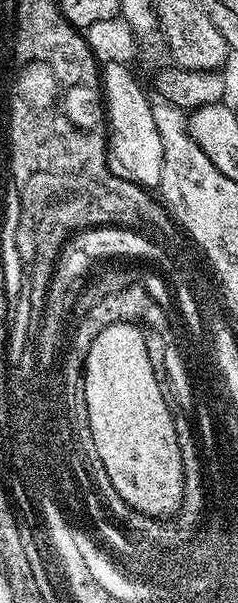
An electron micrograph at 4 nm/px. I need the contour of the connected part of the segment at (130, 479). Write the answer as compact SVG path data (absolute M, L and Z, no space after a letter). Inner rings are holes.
M115 323L109 326L107 331L102 332L93 339L93 344L89 347L91 365L89 365L89 398L91 400L91 424L97 430L100 439L100 451L105 453L105 459L109 468L107 471L117 481L117 488L123 492L127 500L131 500L131 505L144 510L169 510L173 507L173 502L179 501L179 481L184 478L181 450L178 449L177 434L174 433L174 415L172 409L167 407L165 398L162 397L162 390L153 370L153 365L149 360L149 350L146 349L146 335L144 329L138 324Z

